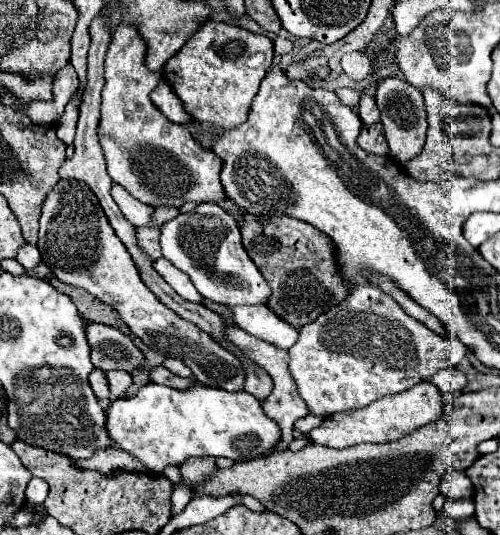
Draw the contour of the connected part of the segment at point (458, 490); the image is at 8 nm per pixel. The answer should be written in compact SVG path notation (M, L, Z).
M449 470L443 476L441 492L449 498L449 502L453 502L457 498L473 498L471 480L463 472L459 472L459 470Z

